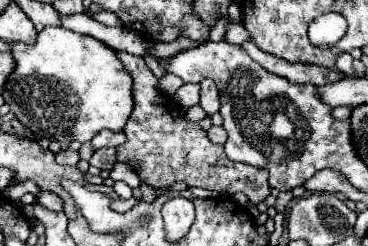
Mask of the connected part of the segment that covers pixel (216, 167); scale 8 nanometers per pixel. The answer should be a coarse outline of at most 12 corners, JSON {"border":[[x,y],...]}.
{"border":[[117,56],[135,108],[117,148],[141,182],[175,182],[253,204],[269,172],[225,156],[157,90],[141,56]]}

